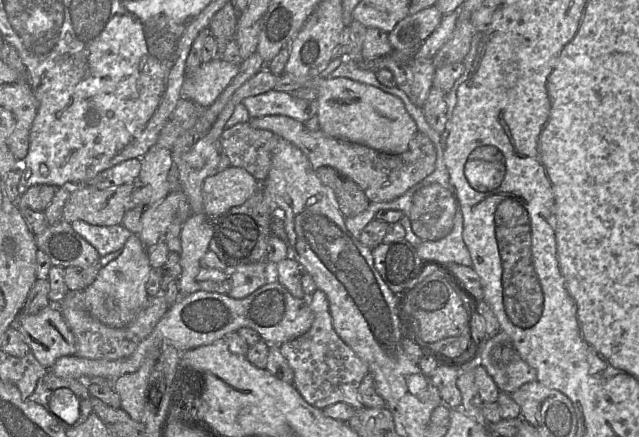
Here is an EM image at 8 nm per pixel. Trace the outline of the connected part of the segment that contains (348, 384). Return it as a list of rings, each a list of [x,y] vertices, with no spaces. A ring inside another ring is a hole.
[[[316,289],[311,296],[307,297],[314,314],[310,329],[303,335],[279,346],[280,353],[294,372],[292,385],[308,404],[318,409],[323,410],[330,405],[343,402],[359,410],[364,405],[359,399],[358,387],[369,372],[368,366],[336,333],[325,293]]]

